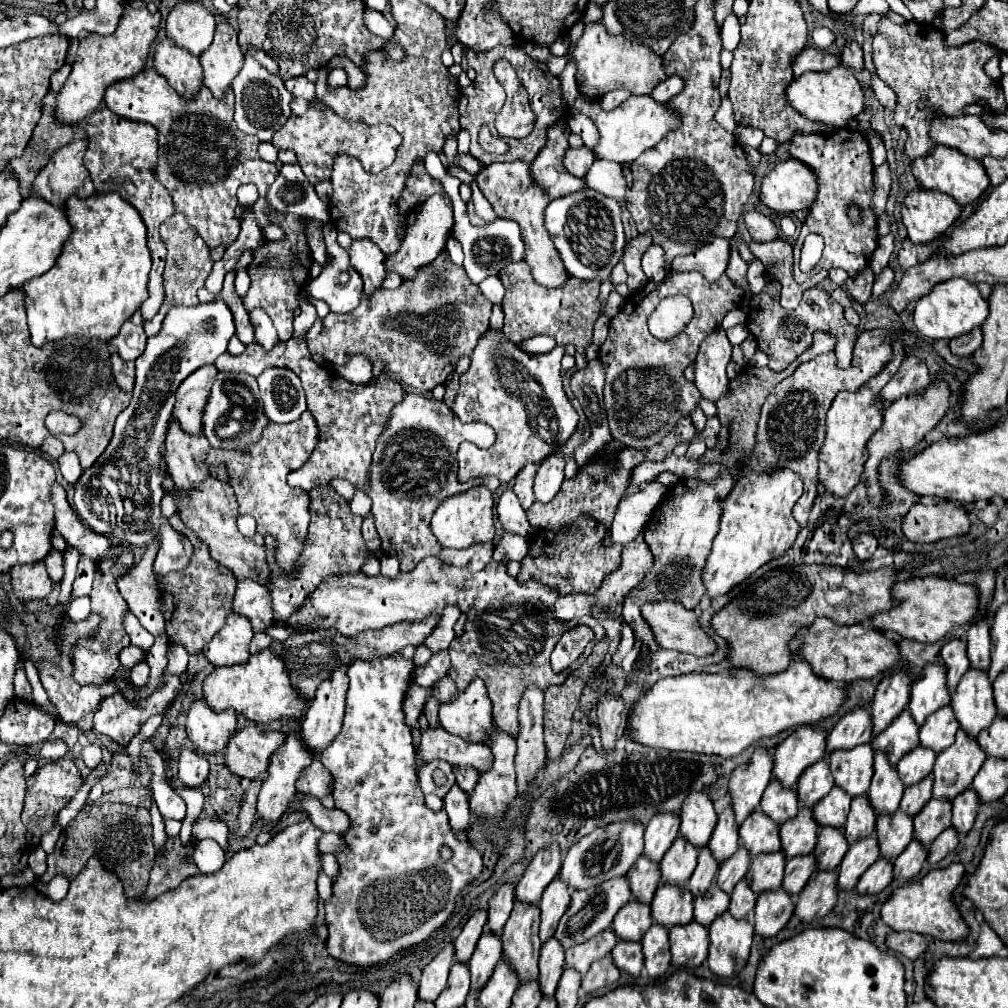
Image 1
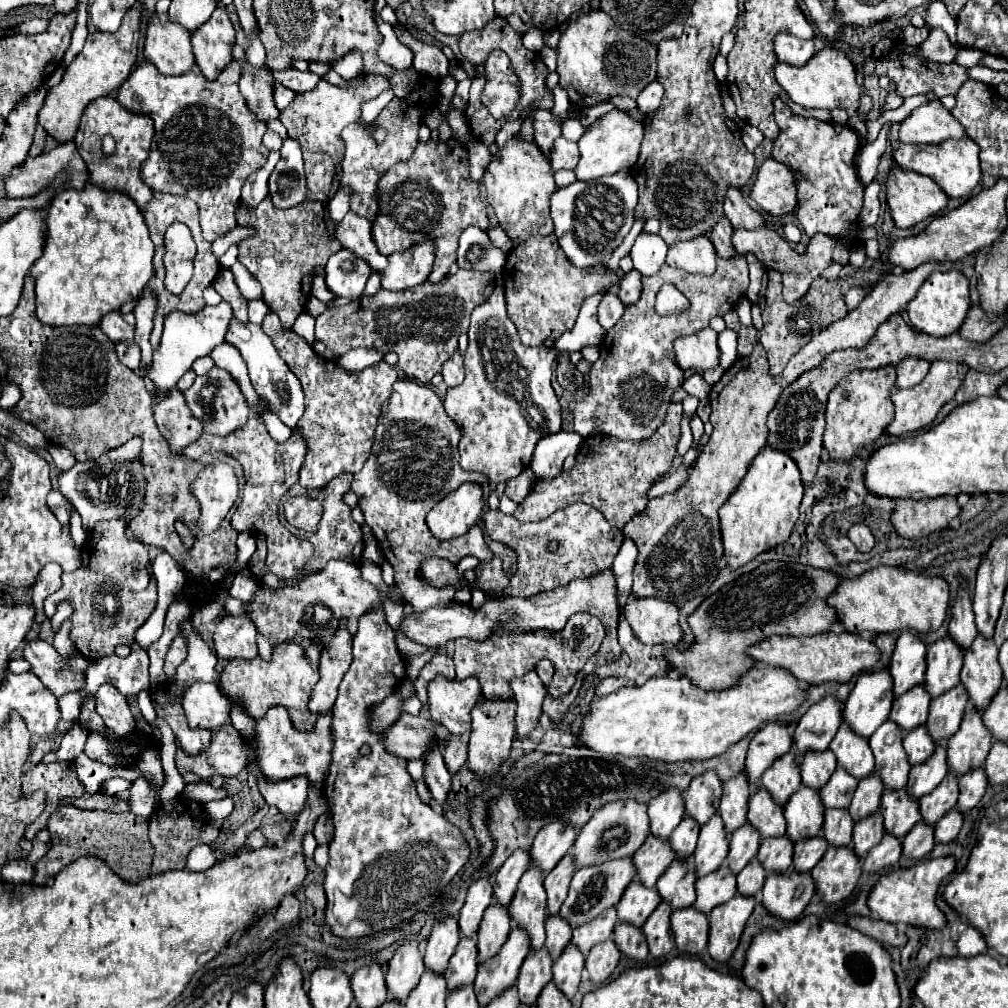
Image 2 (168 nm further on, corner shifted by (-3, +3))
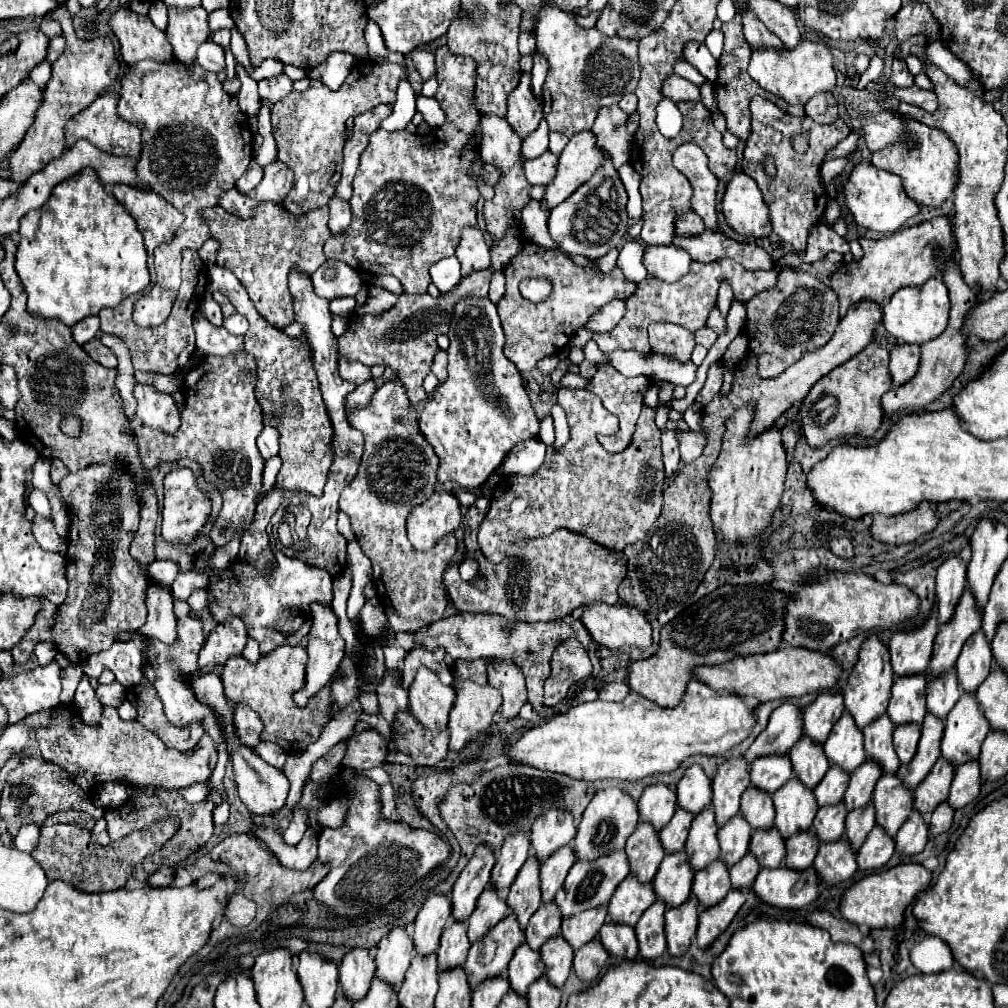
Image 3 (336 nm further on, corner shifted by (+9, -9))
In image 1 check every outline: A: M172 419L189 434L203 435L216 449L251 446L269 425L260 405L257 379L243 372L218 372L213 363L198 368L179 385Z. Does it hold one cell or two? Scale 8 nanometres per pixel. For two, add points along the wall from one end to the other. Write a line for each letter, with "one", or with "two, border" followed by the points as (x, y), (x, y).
A: two, border (218, 372), (211, 381), (207, 399), (202, 408), (202, 434)

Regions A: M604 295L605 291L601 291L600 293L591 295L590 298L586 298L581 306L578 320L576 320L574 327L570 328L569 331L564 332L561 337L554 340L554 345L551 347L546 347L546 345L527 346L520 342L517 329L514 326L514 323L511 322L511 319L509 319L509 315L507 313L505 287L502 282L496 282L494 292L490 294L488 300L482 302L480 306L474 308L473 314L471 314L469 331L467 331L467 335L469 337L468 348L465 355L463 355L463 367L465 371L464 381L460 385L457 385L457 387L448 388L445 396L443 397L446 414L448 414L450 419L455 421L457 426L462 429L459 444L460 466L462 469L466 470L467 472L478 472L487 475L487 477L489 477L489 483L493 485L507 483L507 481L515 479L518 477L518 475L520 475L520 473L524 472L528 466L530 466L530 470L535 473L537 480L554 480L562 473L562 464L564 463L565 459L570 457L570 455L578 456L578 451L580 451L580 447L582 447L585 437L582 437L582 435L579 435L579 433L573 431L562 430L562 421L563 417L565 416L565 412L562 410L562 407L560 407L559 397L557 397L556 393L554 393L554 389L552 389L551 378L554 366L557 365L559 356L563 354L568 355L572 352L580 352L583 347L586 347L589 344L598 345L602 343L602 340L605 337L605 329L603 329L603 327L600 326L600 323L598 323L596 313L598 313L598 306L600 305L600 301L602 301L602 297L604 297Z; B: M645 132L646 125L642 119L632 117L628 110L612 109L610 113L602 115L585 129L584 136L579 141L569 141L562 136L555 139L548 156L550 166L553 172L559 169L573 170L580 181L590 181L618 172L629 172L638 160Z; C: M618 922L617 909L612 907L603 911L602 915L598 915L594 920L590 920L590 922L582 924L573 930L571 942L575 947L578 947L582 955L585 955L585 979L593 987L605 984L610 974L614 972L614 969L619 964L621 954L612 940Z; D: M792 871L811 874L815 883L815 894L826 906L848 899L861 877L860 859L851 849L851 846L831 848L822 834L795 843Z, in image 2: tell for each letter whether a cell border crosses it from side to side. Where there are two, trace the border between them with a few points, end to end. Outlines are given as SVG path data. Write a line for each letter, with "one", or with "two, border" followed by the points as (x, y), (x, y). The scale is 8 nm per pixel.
A: two, border (561, 430), (555, 431), (552, 434), (545, 434), (537, 442), (533, 448), (530, 465)
B: two, border (577, 142), (578, 161), (577, 165), (572, 169)
C: two, border (611, 939), (598, 942), (585, 956)
D: two, border (829, 846), (813, 866), (811, 873)

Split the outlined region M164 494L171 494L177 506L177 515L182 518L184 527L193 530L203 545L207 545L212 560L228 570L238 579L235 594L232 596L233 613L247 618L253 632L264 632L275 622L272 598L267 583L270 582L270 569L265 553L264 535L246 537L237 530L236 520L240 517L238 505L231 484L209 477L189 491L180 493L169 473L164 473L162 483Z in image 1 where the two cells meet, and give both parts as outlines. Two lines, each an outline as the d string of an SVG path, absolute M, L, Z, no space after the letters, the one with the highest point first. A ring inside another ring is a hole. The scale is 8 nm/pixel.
M164 473L162 483L164 494L171 494L177 506L177 515L182 518L184 527L193 530L203 545L207 545L212 560L228 570L236 579L254 578L255 581L266 587L270 582L270 569L265 553L264 535L246 537L237 530L236 520L240 517L238 505L231 484L209 477L199 485L191 487L189 491L180 493L169 473Z
M241 578L236 582L235 594L232 596L233 613L247 618L254 633L264 632L276 623L269 593L268 588L254 578Z

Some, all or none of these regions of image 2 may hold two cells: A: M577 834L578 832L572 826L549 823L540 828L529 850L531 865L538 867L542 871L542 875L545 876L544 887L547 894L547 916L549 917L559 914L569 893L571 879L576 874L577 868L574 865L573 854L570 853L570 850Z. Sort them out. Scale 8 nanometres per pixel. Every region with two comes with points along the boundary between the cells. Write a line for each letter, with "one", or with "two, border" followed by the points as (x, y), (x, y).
A: two, border (569, 853), (556, 864), (545, 876)

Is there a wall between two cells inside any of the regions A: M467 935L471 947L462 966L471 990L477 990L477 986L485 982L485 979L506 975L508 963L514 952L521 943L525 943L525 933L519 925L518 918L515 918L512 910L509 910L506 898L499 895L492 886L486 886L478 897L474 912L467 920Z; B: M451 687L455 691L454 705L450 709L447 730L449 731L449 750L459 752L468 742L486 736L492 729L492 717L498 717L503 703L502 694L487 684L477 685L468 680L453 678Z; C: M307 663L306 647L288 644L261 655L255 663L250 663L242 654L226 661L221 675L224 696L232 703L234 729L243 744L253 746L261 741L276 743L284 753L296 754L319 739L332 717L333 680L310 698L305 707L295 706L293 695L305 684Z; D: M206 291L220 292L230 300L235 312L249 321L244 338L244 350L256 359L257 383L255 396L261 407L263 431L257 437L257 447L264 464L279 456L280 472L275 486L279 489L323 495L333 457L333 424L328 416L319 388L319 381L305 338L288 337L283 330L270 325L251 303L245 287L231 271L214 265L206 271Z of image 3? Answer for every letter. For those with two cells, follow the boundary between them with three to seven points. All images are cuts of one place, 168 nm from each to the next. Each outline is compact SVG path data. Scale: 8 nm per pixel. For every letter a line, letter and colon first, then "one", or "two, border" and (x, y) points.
A: two, border (509, 910), (482, 938), (471, 944)
B: one
C: two, border (232, 704), (242, 703), (247, 705), (260, 718), (262, 728), (259, 738), (261, 740)
D: two, border (265, 426), (272, 426), (278, 433), (278, 455)

